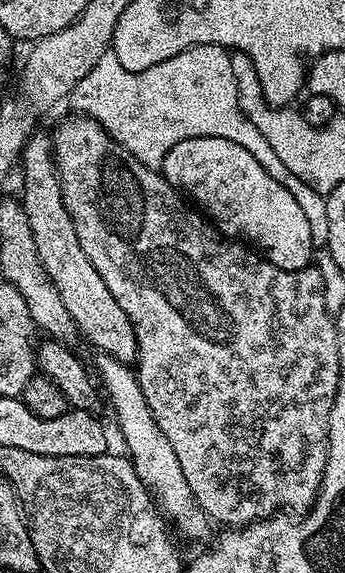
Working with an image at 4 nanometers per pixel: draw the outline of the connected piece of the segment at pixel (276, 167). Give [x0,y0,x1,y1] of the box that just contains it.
[67,45,326,246]

